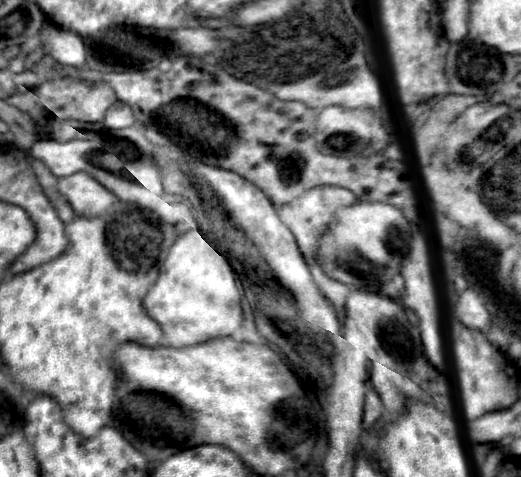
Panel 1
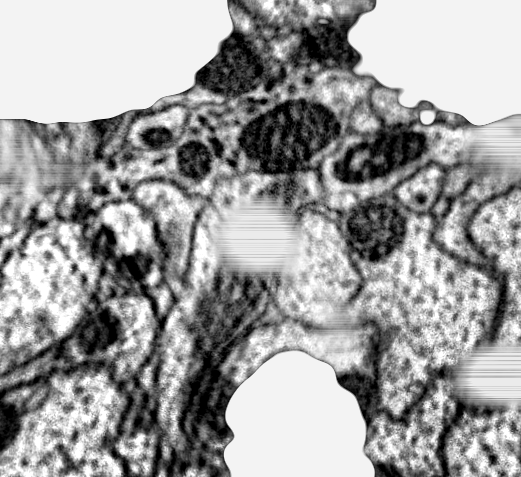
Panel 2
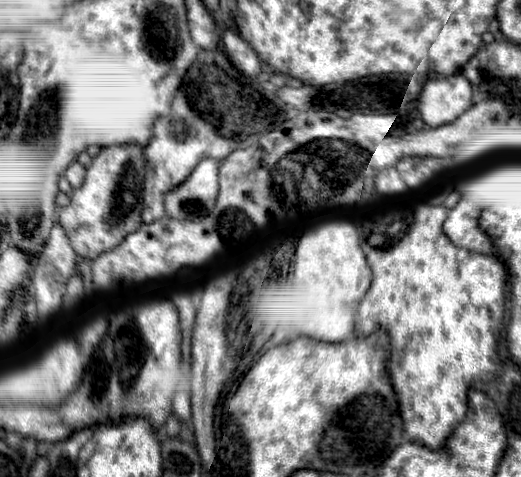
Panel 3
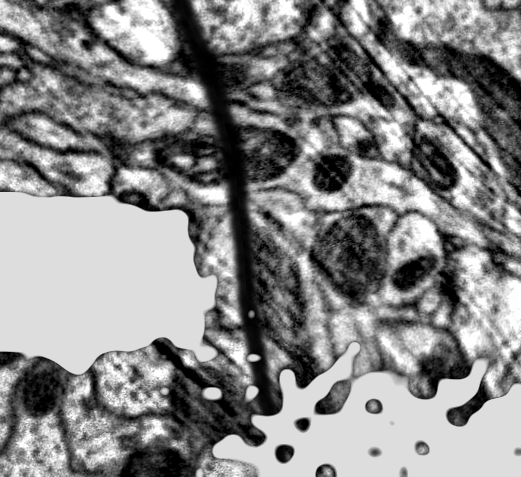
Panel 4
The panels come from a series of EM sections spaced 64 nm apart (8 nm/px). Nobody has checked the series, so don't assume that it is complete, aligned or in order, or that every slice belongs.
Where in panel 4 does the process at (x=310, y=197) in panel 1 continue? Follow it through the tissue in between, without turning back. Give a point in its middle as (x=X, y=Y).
(x=352, y=240)

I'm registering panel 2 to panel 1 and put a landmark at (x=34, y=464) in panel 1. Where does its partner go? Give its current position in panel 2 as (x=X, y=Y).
(x=444, y=439)

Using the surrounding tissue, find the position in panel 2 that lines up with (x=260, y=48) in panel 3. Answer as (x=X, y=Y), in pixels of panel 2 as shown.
(x=250, y=6)

